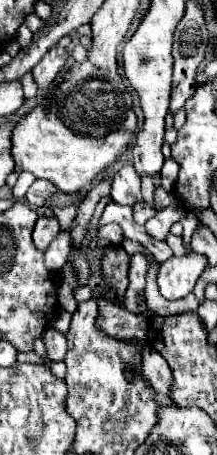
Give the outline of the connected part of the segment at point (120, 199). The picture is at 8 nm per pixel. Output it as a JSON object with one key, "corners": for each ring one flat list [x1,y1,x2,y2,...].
{"corners":[[132,165,122,167,114,181,112,181,112,191,110,197,118,205,136,205,142,203,142,193,140,193,140,177,136,175]]}

